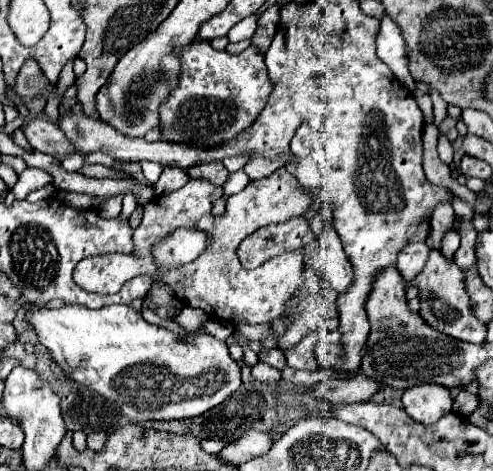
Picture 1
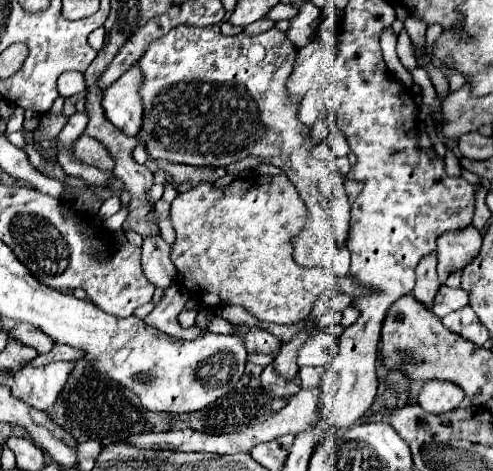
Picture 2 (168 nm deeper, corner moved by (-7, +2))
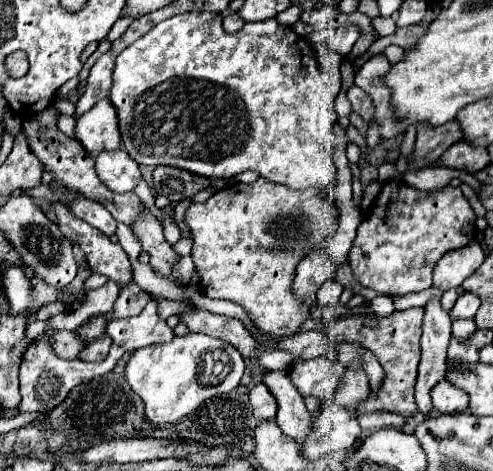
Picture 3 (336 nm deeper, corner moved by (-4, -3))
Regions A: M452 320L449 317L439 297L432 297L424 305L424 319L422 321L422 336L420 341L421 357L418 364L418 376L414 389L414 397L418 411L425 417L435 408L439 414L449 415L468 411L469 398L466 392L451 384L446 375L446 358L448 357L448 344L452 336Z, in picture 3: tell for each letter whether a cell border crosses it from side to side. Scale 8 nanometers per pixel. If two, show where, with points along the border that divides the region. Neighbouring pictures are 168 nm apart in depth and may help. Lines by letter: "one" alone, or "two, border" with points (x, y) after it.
A: two, border (444, 379), (441, 379), (429, 392), (433, 408)

